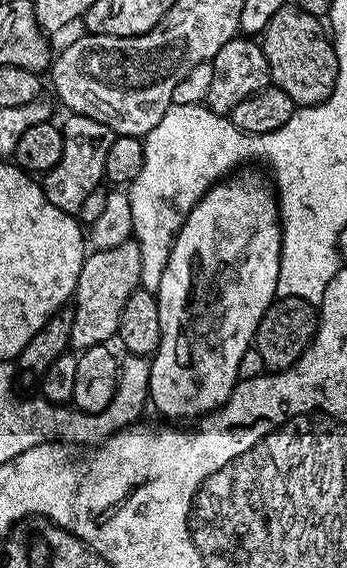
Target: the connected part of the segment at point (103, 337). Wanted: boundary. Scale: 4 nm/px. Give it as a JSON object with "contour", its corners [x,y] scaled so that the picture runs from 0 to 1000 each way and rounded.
{"contour":[[[378,424],[297,442],[262,440],[236,463],[213,511],[202,611],[242,620],[291,604],[314,606],[337,592],[357,530],[401,511],[406,496],[403,438],[395,426]]]}

